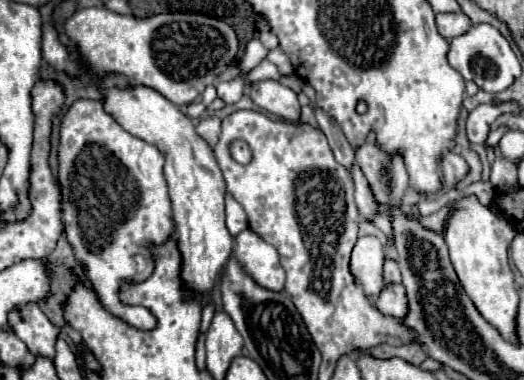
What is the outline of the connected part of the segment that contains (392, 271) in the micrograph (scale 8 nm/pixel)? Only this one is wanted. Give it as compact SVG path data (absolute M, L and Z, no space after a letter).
M385 260L385 268L383 268L385 272L383 272L383 276L385 276L385 282L387 282L387 286L391 286L391 284L401 284L401 272L399 272L399 268L397 266L393 266L393 260Z

